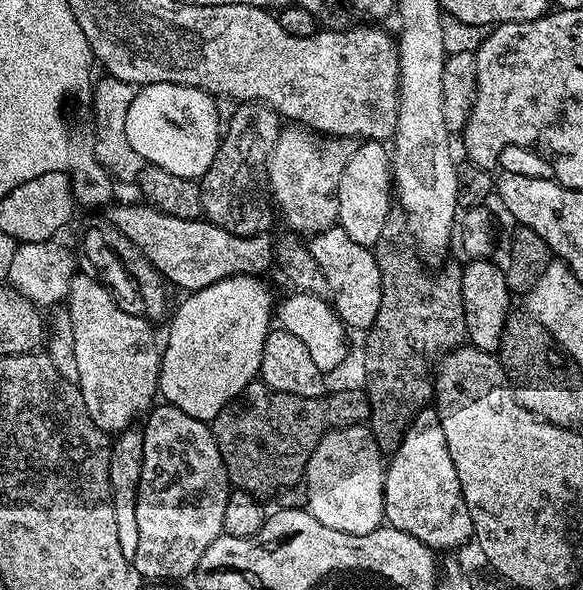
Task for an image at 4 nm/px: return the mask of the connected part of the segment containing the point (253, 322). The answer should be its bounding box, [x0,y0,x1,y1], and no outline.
[157,275,275,423]

